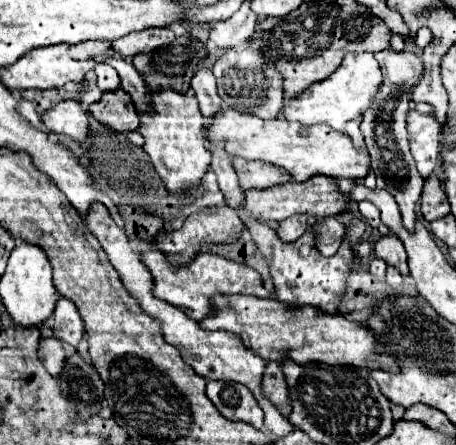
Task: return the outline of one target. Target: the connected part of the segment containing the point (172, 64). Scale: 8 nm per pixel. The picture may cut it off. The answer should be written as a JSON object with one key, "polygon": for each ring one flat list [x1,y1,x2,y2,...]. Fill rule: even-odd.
{"polygon":[[186,34,176,38,170,46,166,48,160,48,156,52,150,52,150,54,138,54,134,56,134,66,136,70,142,74,146,86,154,92,160,92,160,90,174,90,174,92,180,92,184,94,188,88,190,88,190,78,194,76,194,70,196,70,196,64,200,64,206,56,206,48,198,42,198,40,190,40]]}

